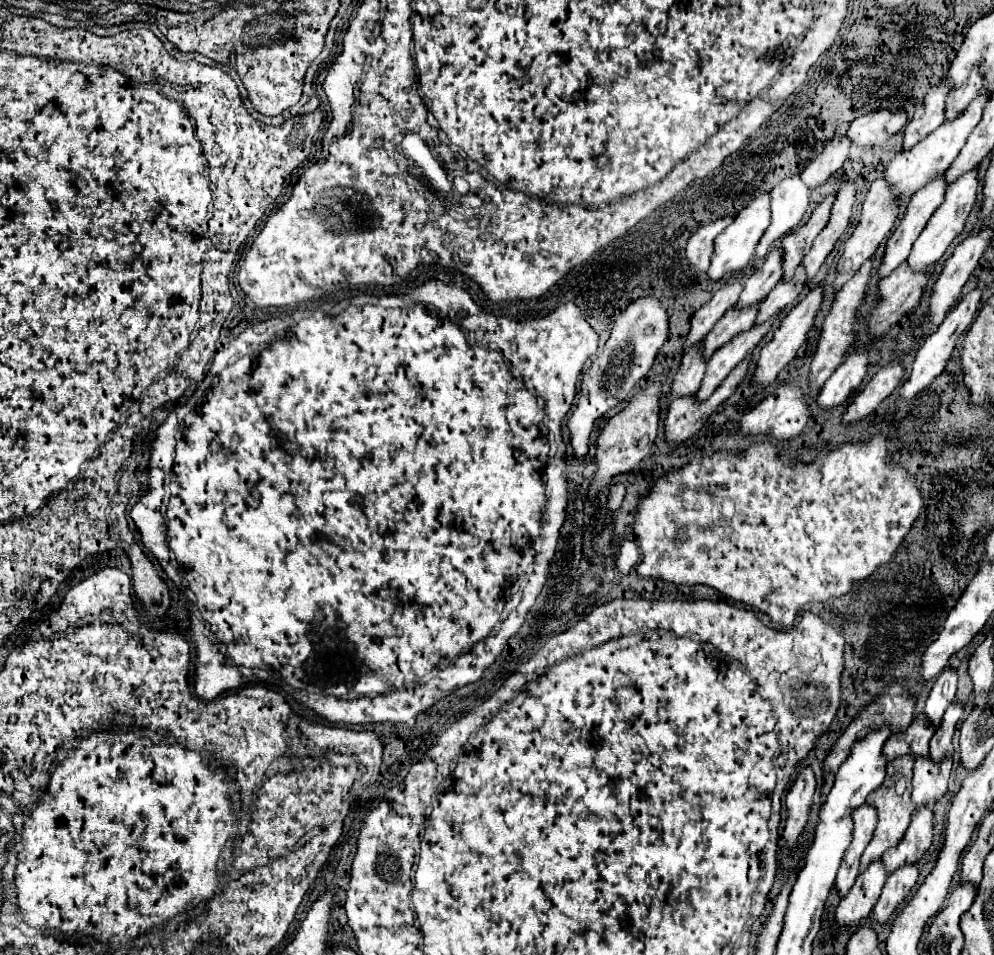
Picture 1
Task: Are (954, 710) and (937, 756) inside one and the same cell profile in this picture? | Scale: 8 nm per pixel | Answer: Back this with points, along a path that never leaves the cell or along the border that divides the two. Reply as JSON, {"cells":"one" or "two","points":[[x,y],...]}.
{"cells":"one","points":[[939,752]]}

